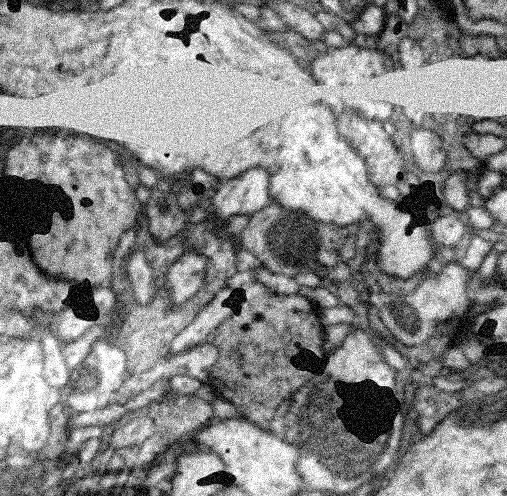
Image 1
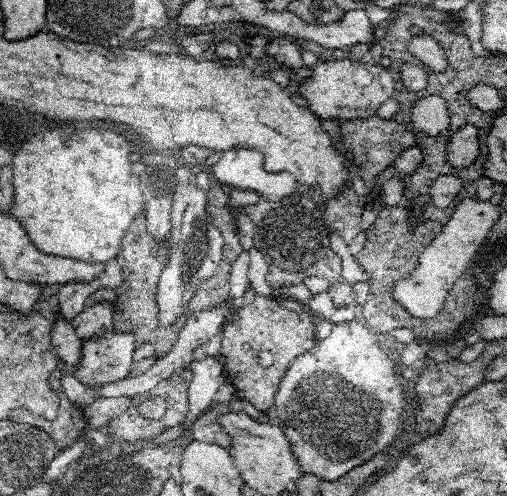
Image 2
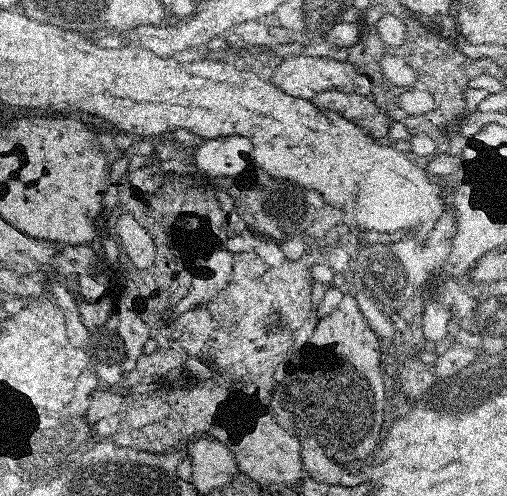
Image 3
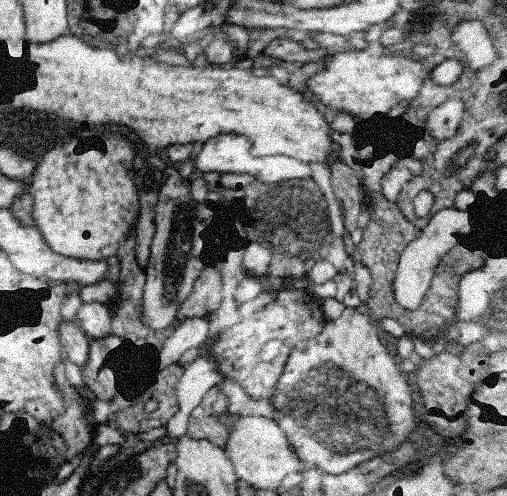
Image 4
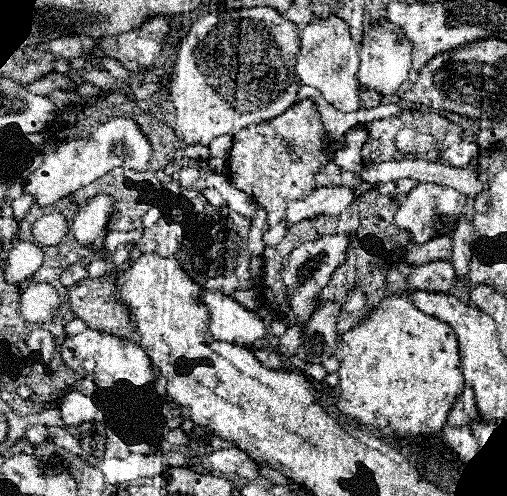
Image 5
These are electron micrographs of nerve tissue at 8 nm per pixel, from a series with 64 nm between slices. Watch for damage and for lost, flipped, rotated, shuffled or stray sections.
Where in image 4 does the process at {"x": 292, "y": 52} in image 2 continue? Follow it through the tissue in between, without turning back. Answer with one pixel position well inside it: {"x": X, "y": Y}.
{"x": 280, "y": 48}

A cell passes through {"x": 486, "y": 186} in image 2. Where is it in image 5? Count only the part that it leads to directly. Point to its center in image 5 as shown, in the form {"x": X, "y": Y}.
{"x": 21, "y": 204}

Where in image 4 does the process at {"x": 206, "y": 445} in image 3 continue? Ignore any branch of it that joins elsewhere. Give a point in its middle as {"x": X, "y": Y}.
{"x": 205, "y": 482}

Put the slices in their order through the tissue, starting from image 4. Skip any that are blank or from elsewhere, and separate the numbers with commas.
4, 2, 5, 1, 3

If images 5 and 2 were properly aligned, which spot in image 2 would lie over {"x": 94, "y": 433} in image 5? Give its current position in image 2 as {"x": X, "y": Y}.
{"x": 329, "y": 16}

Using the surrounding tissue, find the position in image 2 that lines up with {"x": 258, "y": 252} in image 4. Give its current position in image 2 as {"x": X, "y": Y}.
{"x": 259, "y": 265}

